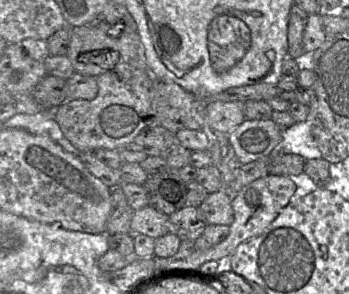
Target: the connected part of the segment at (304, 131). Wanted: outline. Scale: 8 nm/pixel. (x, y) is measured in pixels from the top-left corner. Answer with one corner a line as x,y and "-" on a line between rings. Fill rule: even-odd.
307,122
295,123
287,129
282,129
281,142
273,154
296,154
305,160
322,158

